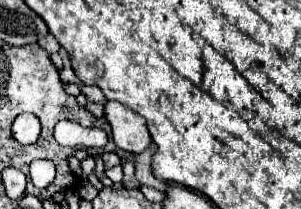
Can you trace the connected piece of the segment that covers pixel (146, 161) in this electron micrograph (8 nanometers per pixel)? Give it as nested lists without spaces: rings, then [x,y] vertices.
[[[154,146],[152,148],[146,148],[144,152],[140,152],[140,154],[134,156],[134,162],[136,162],[136,178],[138,178],[138,182],[142,186],[152,186],[156,190],[166,192],[166,188],[170,188],[170,184],[152,176],[152,168],[150,168],[152,154],[154,154]]]

